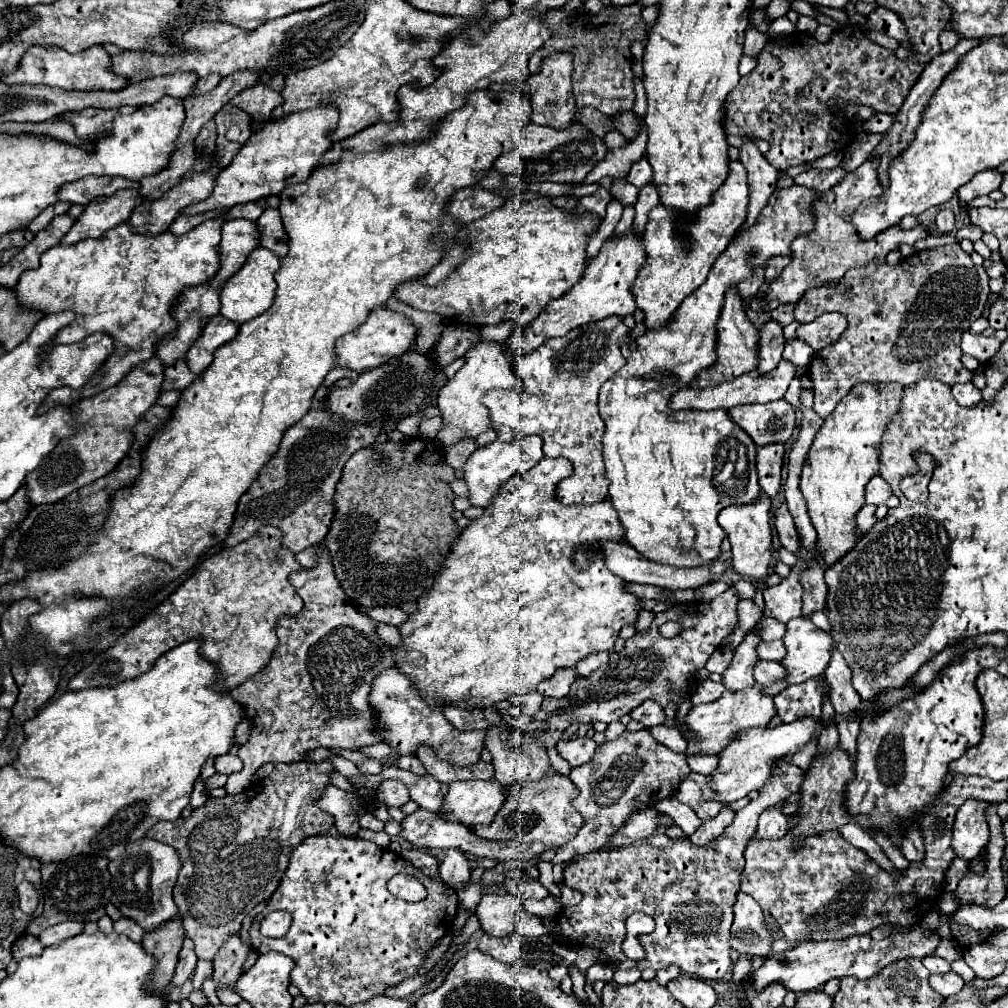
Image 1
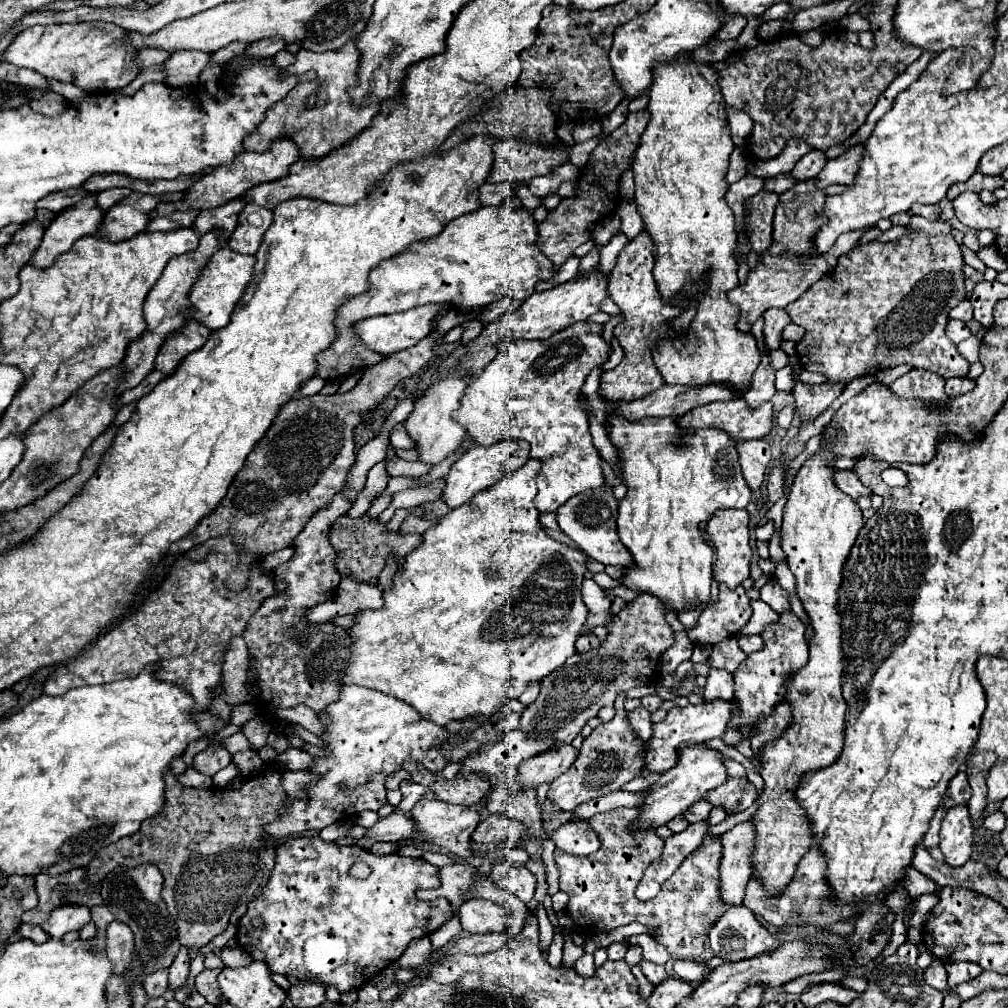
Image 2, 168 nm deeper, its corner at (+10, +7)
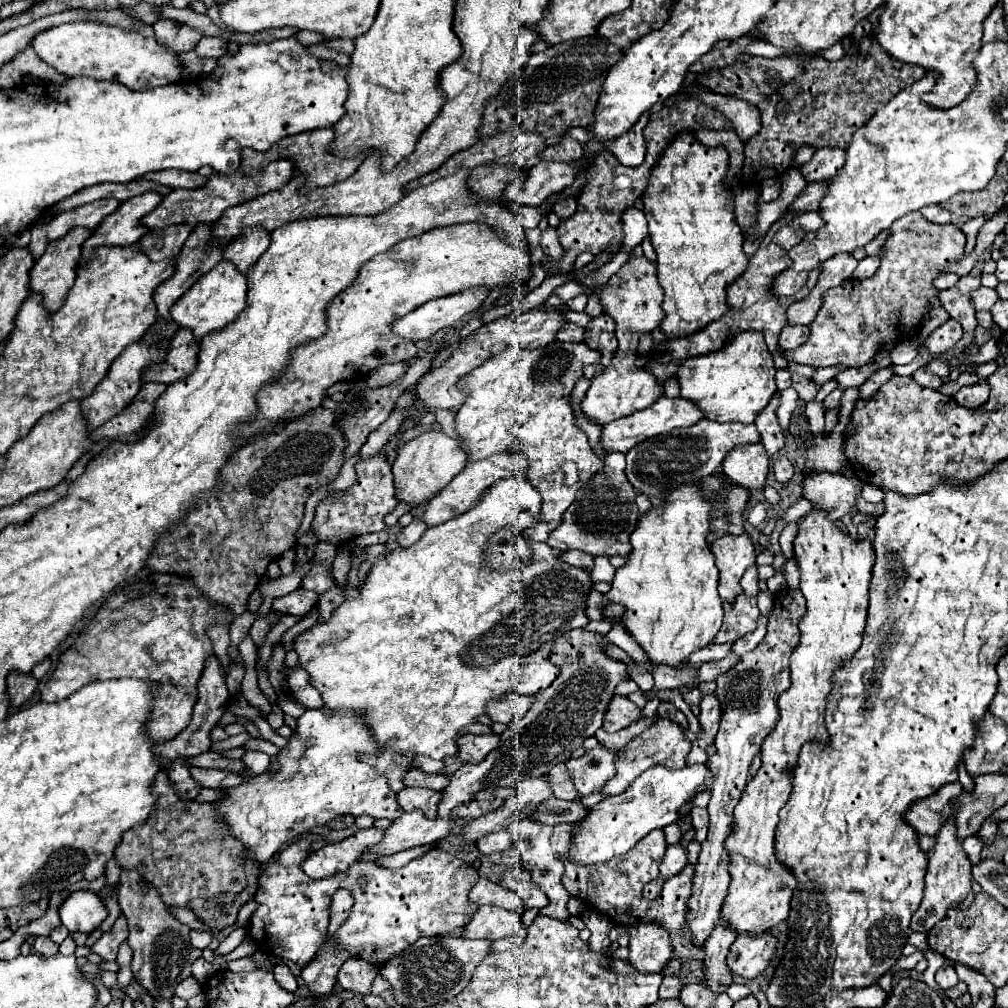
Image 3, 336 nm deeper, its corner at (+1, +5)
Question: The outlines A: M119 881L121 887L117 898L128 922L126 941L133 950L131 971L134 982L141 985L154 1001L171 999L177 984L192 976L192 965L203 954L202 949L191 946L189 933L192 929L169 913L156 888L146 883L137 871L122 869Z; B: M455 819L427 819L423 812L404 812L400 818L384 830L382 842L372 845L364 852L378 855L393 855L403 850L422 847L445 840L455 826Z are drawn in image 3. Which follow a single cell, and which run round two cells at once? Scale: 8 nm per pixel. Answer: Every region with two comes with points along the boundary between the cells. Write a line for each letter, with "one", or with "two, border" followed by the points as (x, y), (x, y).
A: one
B: one

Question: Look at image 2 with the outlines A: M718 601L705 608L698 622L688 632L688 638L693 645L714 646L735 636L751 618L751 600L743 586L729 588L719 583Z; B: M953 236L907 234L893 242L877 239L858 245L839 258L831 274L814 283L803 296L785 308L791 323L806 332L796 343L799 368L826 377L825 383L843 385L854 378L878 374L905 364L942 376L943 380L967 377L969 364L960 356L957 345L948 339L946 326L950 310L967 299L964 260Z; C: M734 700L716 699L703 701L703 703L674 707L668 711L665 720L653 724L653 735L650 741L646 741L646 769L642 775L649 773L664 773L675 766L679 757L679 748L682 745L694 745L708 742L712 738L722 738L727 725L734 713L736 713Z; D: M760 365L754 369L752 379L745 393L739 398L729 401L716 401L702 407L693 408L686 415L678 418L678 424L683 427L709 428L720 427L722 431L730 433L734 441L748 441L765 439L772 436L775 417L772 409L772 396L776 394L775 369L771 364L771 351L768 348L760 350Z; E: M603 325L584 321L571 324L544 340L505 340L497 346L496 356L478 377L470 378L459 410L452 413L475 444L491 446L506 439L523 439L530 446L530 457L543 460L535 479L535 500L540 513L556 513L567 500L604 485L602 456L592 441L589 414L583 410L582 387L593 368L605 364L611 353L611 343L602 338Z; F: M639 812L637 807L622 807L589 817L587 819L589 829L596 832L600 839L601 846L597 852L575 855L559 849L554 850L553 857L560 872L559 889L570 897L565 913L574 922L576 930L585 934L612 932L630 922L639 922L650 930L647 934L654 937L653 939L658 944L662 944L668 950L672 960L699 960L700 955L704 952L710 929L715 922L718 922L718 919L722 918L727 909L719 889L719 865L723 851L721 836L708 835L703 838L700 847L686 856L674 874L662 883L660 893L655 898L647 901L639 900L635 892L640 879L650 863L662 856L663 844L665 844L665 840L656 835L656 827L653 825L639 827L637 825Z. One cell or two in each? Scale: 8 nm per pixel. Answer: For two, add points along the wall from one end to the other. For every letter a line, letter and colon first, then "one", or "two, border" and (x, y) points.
A: one
B: one
C: one
D: two, border (742, 395), (743, 399), (751, 407), (755, 407), (767, 399), (769, 400)
E: one
F: one

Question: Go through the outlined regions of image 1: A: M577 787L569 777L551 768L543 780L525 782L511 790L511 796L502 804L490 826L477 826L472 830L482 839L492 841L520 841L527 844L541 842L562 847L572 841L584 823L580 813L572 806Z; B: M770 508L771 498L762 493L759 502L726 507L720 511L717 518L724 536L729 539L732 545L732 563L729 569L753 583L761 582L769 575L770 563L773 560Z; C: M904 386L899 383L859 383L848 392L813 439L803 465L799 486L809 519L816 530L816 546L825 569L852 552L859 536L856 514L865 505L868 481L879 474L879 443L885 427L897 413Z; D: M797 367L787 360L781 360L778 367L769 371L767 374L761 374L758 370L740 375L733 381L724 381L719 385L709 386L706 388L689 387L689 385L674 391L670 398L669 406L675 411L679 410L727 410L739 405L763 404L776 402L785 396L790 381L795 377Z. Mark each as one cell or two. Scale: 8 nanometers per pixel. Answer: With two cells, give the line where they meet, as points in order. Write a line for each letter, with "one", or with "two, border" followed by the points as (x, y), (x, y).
A: one
B: one
C: one
D: one

